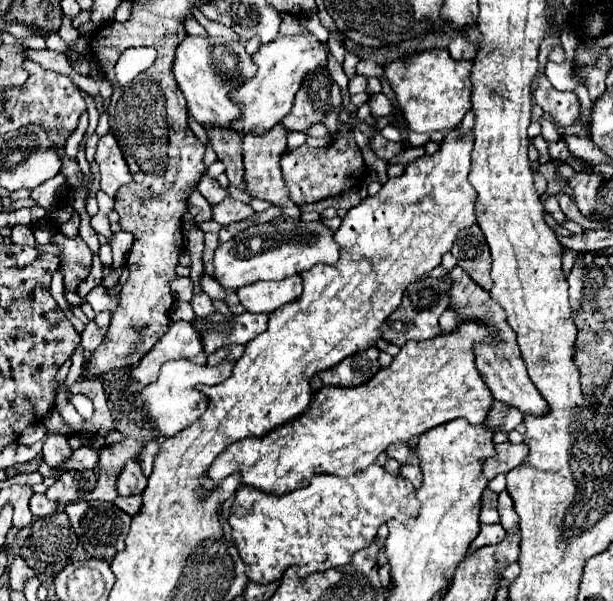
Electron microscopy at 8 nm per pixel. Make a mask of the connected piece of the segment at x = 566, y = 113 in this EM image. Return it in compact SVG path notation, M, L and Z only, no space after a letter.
M539 76L539 86L533 92L533 100L543 106L545 112L551 114L553 122L557 128L567 128L575 124L581 116L581 106L579 100L573 92L559 92L551 86L551 82L543 76Z

